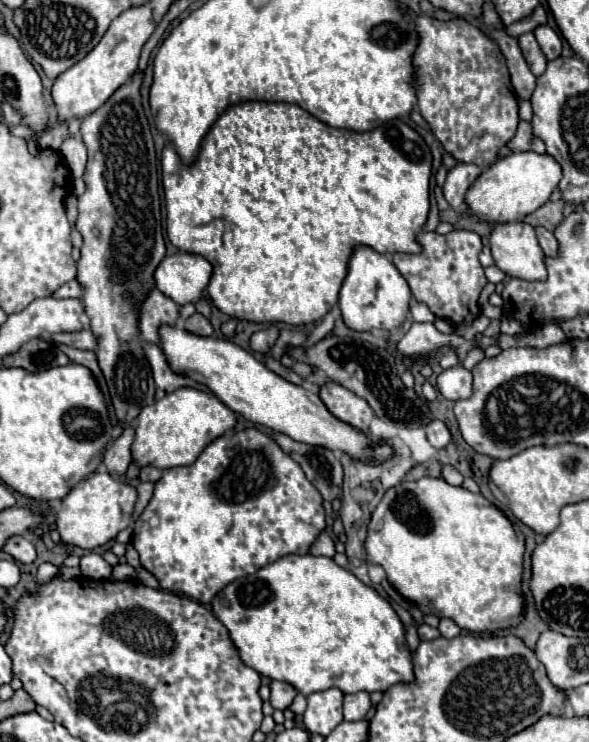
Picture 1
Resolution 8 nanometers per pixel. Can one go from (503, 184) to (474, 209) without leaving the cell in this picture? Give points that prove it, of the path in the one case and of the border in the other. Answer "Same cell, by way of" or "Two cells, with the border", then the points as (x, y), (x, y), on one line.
Same cell, by way of (488, 195)

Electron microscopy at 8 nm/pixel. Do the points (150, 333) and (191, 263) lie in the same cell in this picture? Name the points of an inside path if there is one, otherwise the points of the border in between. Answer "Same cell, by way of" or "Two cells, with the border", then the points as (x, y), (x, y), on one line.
Two cells, with the border (156, 289), (159, 289), (165, 296), (167, 296), (167, 298), (173, 300), (173, 302), (175, 302), (175, 304), (178, 304), (180, 307)

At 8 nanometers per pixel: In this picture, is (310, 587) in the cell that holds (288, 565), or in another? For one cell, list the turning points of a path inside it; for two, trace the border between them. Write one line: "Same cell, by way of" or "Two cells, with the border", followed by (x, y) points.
Same cell, by way of (299, 575)

